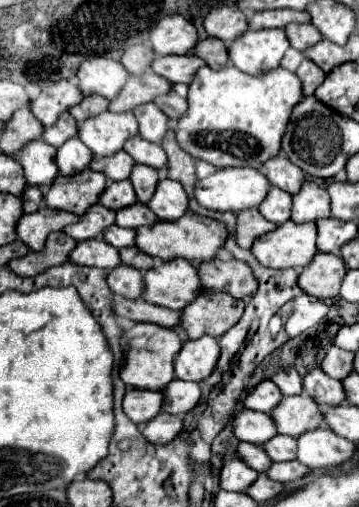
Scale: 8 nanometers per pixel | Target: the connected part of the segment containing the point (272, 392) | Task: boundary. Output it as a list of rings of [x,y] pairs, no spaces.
[[[267,379],[267,381],[261,381],[261,383],[243,399],[243,405],[245,405],[247,409],[271,413],[271,411],[281,403],[281,399],[283,399],[281,389]]]

